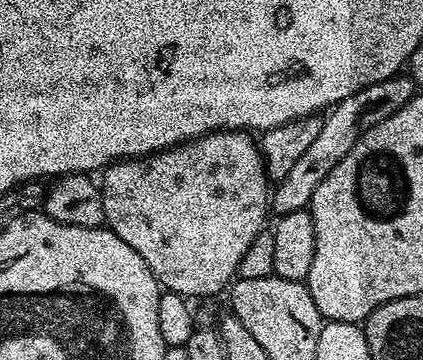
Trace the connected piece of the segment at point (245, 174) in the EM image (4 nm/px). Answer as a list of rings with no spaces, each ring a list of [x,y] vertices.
[[[213,131],[204,135],[202,139],[193,139],[189,143],[180,143],[178,147],[168,147],[165,151],[157,151],[154,155],[145,155],[141,159],[121,159],[102,168],[101,190],[103,192],[103,208],[105,209],[105,223],[110,227],[125,245],[137,249],[141,257],[145,257],[145,265],[158,279],[160,288],[172,291],[192,300],[203,299],[206,295],[215,295],[219,290],[226,288],[236,278],[239,262],[245,257],[245,249],[253,245],[253,237],[264,230],[263,223],[269,216],[269,180],[267,169],[263,166],[263,153],[258,142],[255,143],[246,131]]]

